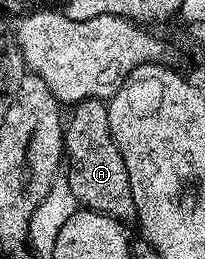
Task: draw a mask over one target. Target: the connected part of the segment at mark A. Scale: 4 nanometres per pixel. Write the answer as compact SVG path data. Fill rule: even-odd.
M81 100L69 109L64 120L64 164L70 167L64 172L64 177L71 187L79 205L85 211L99 212L123 222L133 221L136 217L136 202L132 198L128 166L124 166L124 158L114 141L110 129L110 109L100 100Z

